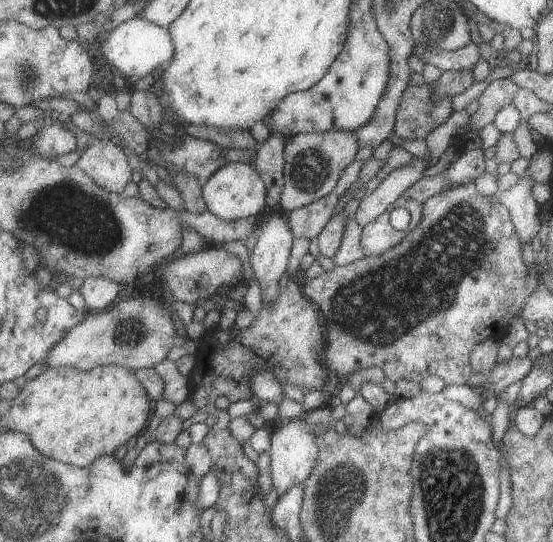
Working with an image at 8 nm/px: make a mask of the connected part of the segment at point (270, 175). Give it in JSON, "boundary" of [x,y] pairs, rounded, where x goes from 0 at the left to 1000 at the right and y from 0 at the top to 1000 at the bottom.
{"boundary":[[[492,245],[463,280],[461,308],[479,332],[486,362],[483,376],[488,387],[506,384],[517,339],[515,273],[521,266],[517,258],[512,249]]]}

